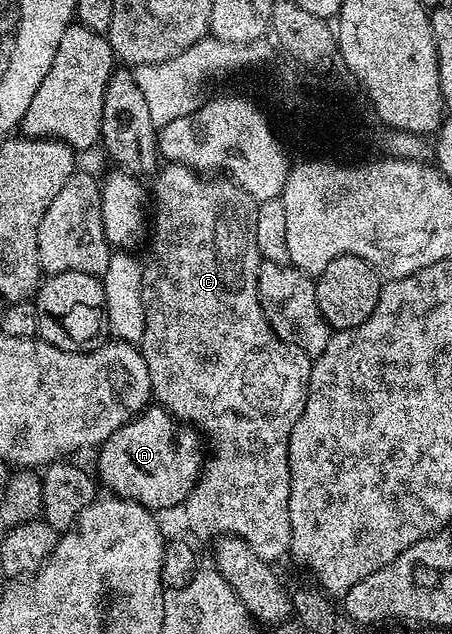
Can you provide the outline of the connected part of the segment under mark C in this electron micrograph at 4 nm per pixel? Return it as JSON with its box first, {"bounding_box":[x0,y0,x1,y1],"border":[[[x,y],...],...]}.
{"bounding_box":[141,162,313,562],"border":[[[170,162],[164,163],[162,167],[158,169],[157,175],[154,177],[153,183],[155,183],[155,192],[153,188],[153,235],[151,240],[151,257],[145,260],[143,264],[143,277],[141,278],[141,302],[143,303],[143,309],[145,310],[145,330],[143,331],[143,338],[141,341],[141,351],[145,362],[147,363],[147,369],[149,370],[149,382],[151,383],[151,395],[157,401],[158,407],[166,408],[176,420],[192,427],[196,432],[202,434],[205,437],[206,443],[209,445],[209,455],[206,457],[203,465],[202,472],[199,473],[199,480],[193,486],[193,490],[186,498],[185,503],[182,505],[181,512],[187,515],[187,524],[191,527],[191,532],[195,536],[200,536],[201,539],[210,541],[212,538],[229,535],[239,536],[245,542],[249,542],[249,546],[256,554],[258,554],[263,560],[268,562],[276,562],[282,556],[288,555],[291,547],[291,531],[289,530],[289,490],[291,489],[291,466],[289,464],[289,438],[291,437],[291,427],[297,422],[297,418],[301,414],[303,409],[303,403],[307,397],[307,383],[311,377],[311,366],[313,363],[312,357],[307,353],[302,352],[297,346],[287,344],[283,340],[277,338],[277,334],[269,326],[269,322],[263,316],[263,307],[261,306],[261,298],[259,297],[259,291],[257,290],[257,278],[259,277],[259,266],[261,263],[261,257],[257,250],[257,230],[255,229],[255,210],[257,207],[256,201],[252,200],[247,195],[245,189],[238,186],[230,186],[231,188],[222,188],[217,181],[211,180],[215,178],[208,178],[206,175],[200,174],[193,168],[187,168],[183,164],[172,164]]]}

